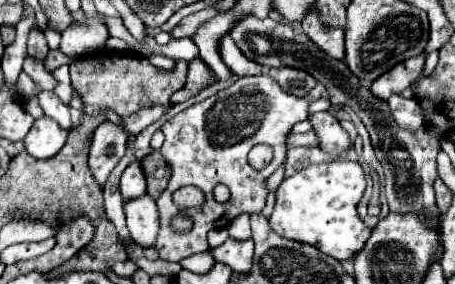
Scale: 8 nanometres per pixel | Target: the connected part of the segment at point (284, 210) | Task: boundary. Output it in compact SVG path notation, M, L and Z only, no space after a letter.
M333 158L309 164L281 182L269 224L275 234L287 240L311 244L339 262L351 260L363 250L373 232L357 214L357 204L363 198L365 186L363 166L353 158Z

